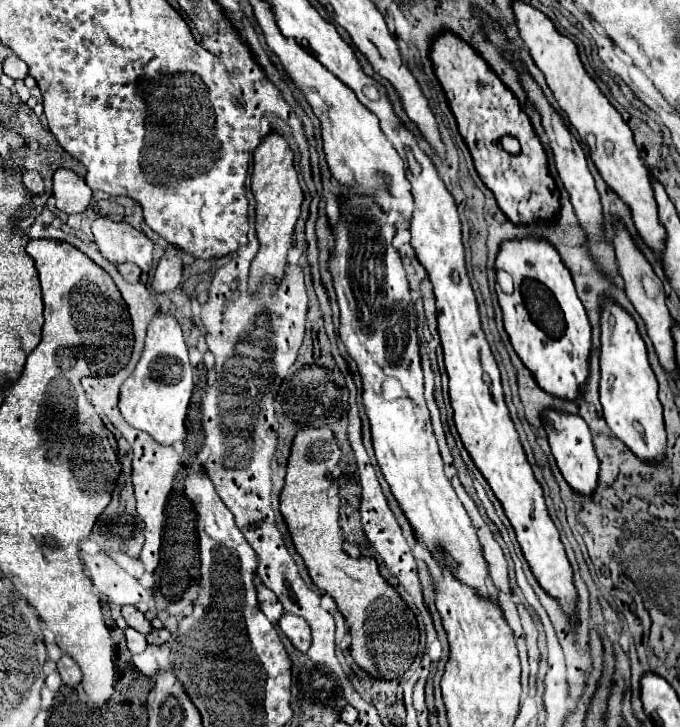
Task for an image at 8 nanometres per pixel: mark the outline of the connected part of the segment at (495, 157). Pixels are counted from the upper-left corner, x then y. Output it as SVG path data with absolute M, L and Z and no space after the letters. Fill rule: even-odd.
M441 31L437 37L433 37L429 59L457 119L459 133L469 147L475 169L481 181L493 191L501 211L513 223L555 219L559 213L559 191L547 169L545 149L511 89L495 75L487 61L453 31ZM503 135L511 135L521 143L519 155L509 155L503 151Z

